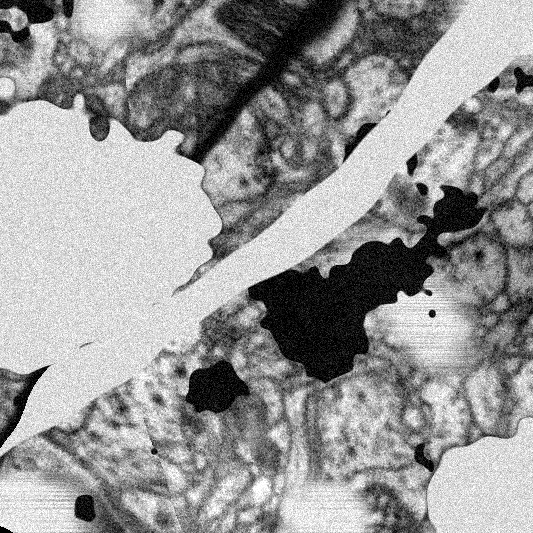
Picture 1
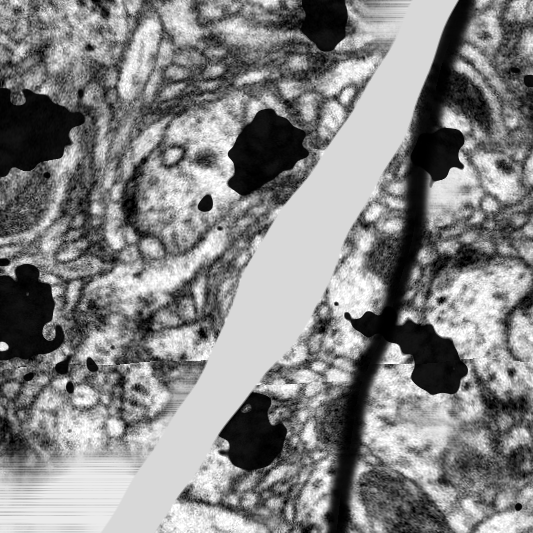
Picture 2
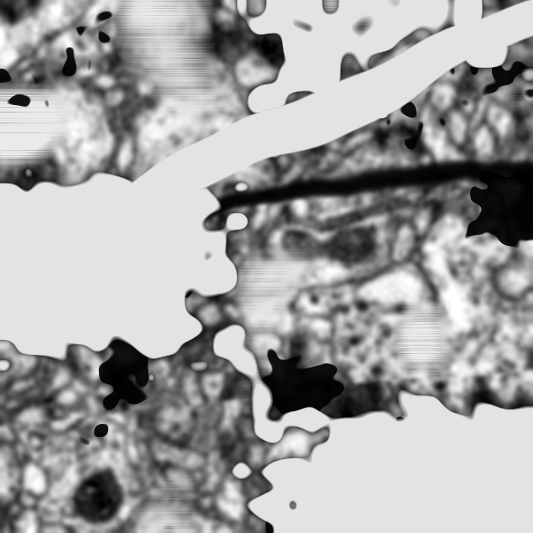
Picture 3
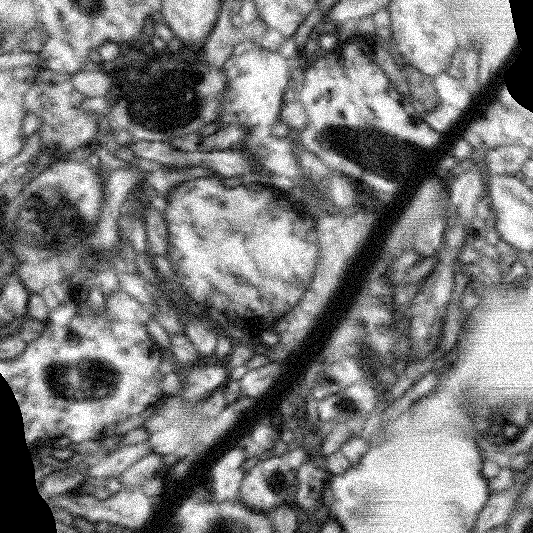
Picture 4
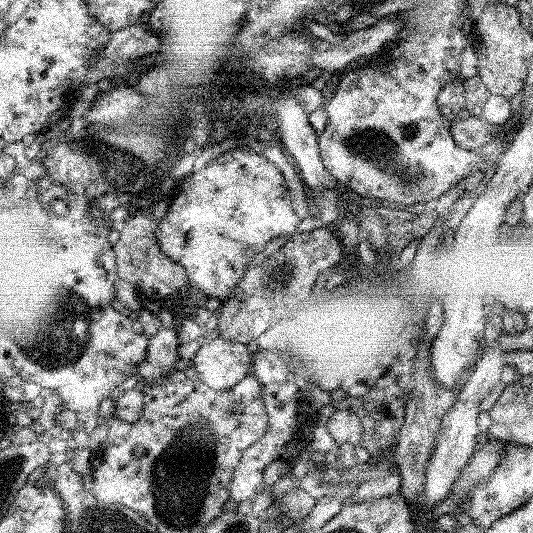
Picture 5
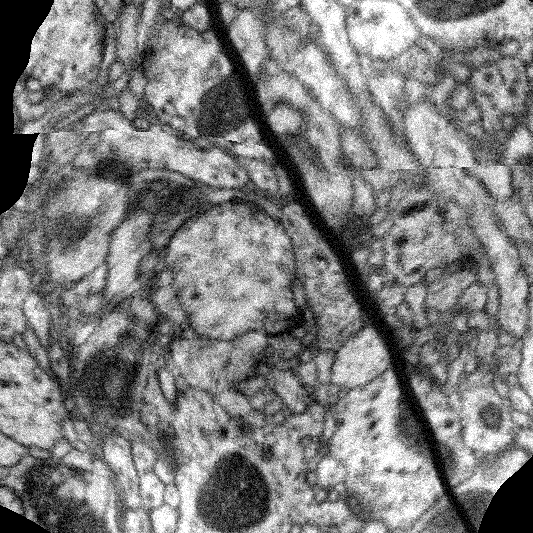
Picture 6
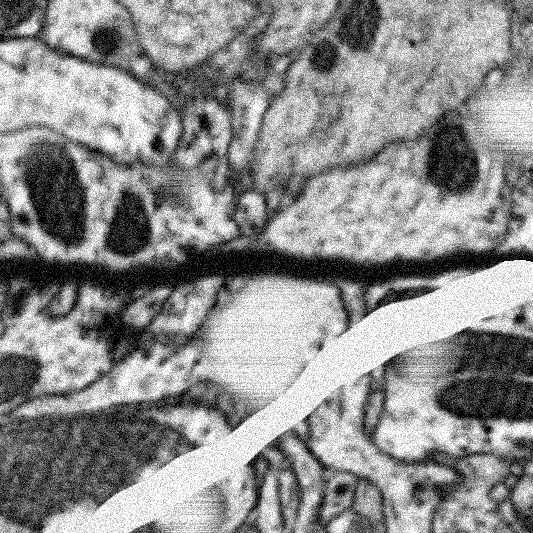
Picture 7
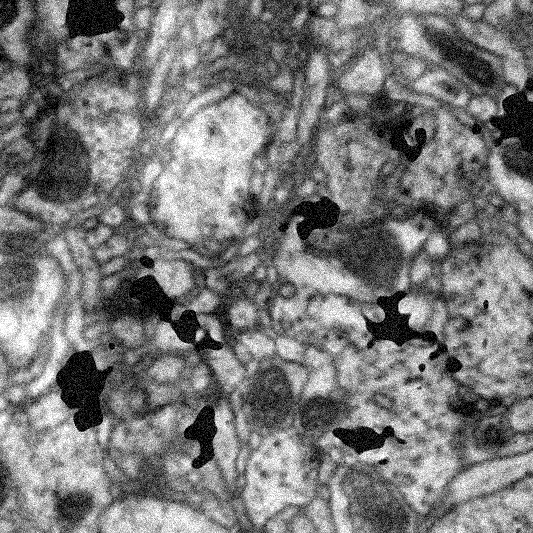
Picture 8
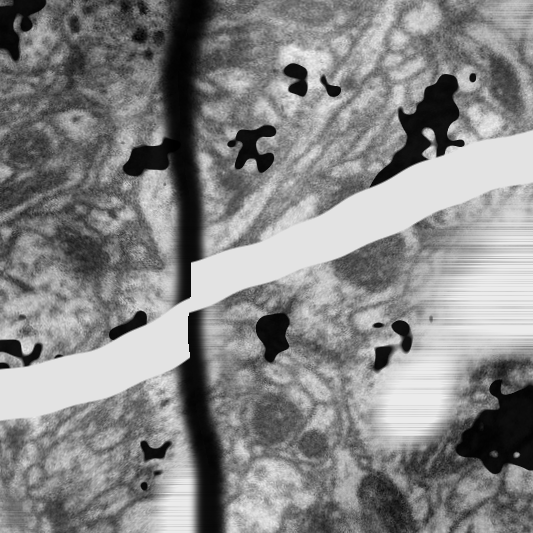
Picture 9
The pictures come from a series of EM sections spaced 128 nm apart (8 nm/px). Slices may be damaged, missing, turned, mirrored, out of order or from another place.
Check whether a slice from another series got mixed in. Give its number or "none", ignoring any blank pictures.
7

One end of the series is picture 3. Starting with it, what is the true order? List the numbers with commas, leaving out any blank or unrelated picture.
3, 8, 2, 9, 1, 4, 6, 5

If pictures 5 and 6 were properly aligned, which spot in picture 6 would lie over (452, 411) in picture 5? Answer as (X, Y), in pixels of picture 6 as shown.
(509, 175)

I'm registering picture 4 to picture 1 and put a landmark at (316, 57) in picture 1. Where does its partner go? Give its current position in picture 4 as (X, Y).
(264, 106)

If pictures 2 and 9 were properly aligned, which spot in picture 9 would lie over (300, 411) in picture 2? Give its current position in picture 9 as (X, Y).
(219, 405)

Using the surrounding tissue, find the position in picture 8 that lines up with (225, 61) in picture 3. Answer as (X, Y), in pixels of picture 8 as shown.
(243, 48)

